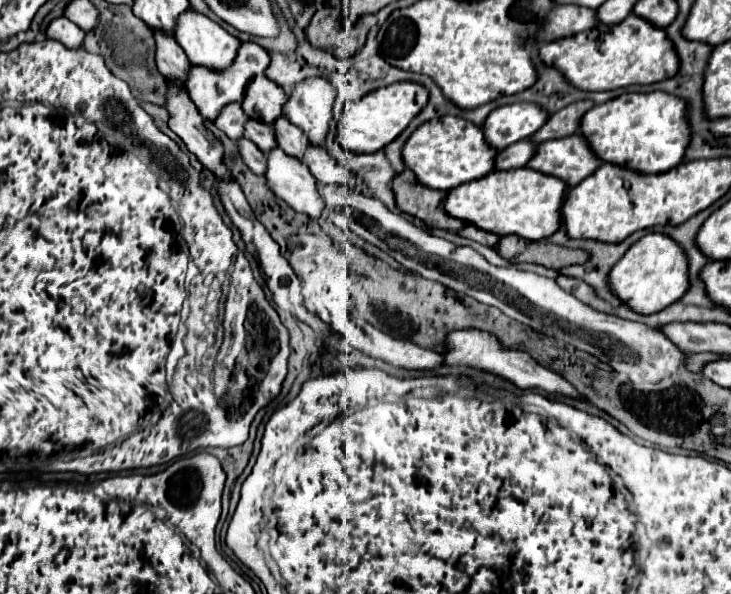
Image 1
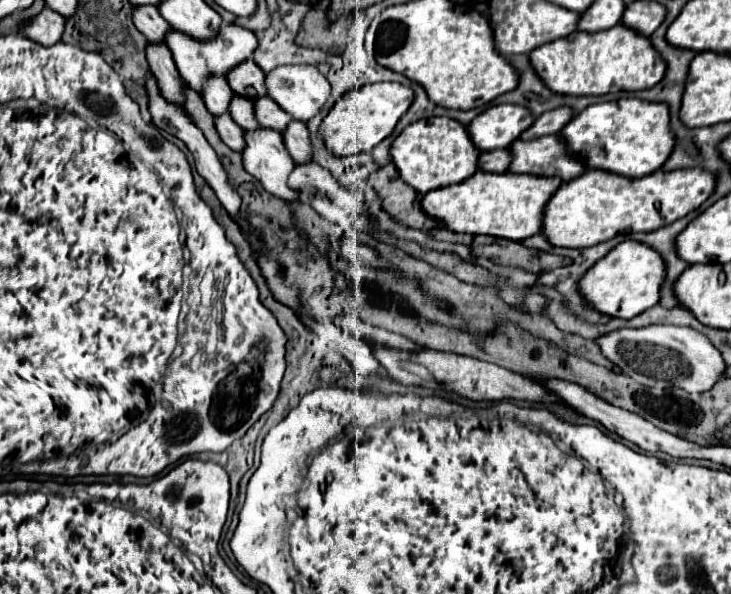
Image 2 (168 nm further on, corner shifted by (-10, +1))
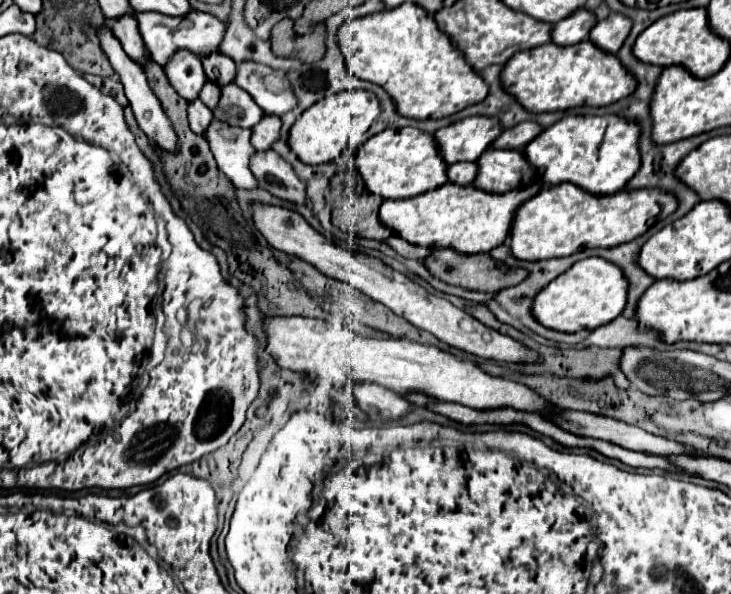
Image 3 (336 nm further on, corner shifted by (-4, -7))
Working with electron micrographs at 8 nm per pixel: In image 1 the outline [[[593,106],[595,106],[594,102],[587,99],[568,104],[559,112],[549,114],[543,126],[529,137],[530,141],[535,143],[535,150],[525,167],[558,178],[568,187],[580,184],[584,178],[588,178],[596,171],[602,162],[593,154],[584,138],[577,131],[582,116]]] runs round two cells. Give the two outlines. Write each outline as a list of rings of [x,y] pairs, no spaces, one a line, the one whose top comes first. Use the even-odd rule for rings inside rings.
[[[587,99],[568,104],[559,112],[549,114],[543,126],[529,137],[530,141],[540,143],[577,133],[582,116],[593,106],[594,102]]]
[[[577,132],[571,136],[535,143],[533,156],[525,167],[558,178],[571,187],[583,182],[601,164]]]

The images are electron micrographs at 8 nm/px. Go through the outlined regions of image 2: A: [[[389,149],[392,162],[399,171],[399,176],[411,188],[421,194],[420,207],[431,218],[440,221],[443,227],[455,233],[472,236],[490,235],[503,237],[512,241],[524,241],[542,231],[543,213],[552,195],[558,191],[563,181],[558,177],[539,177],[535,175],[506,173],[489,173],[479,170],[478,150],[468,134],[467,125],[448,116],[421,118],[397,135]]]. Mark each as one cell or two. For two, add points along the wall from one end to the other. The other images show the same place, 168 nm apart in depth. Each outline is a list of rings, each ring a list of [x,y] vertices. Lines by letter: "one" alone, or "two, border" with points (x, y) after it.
A: two, border (479, 170), (460, 183), (434, 188), (421, 195)

